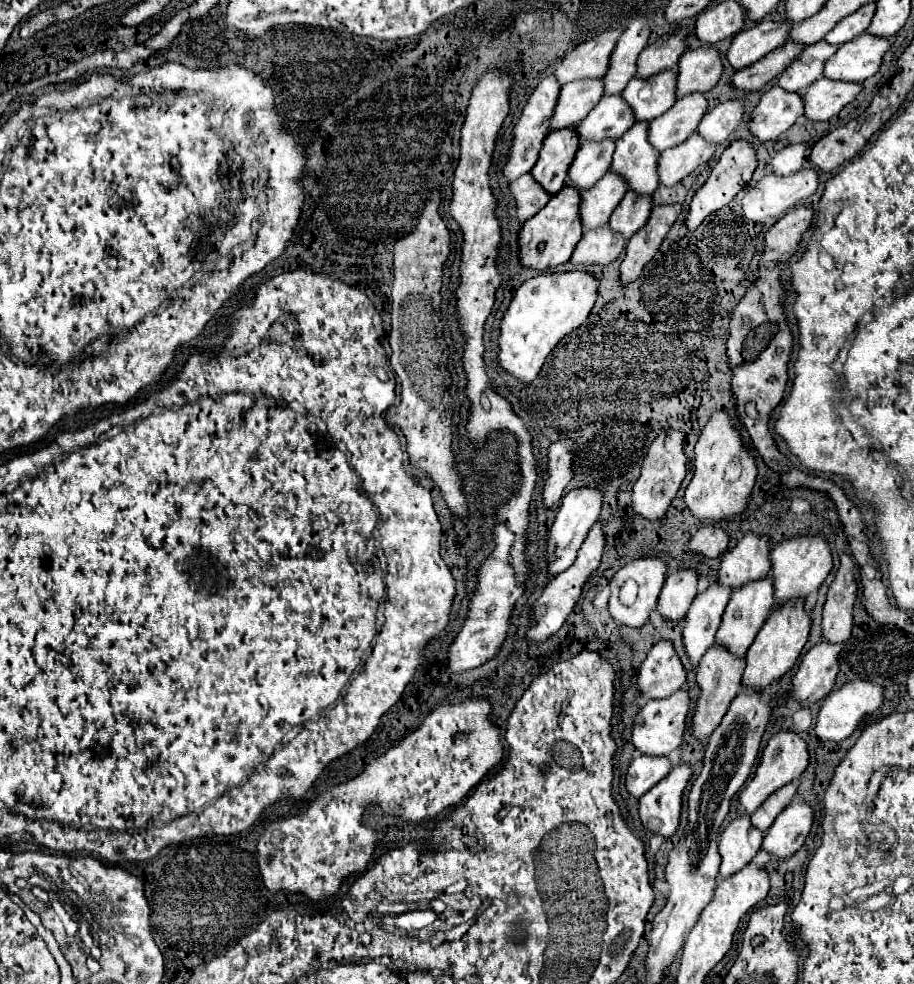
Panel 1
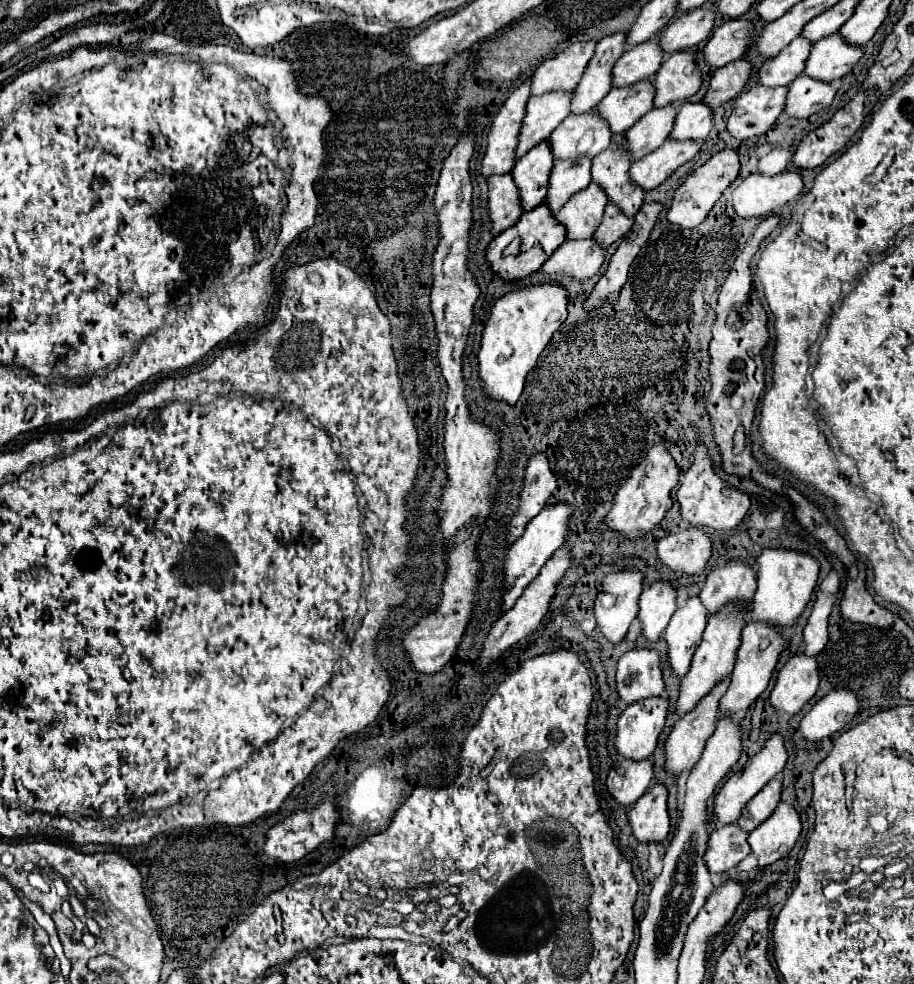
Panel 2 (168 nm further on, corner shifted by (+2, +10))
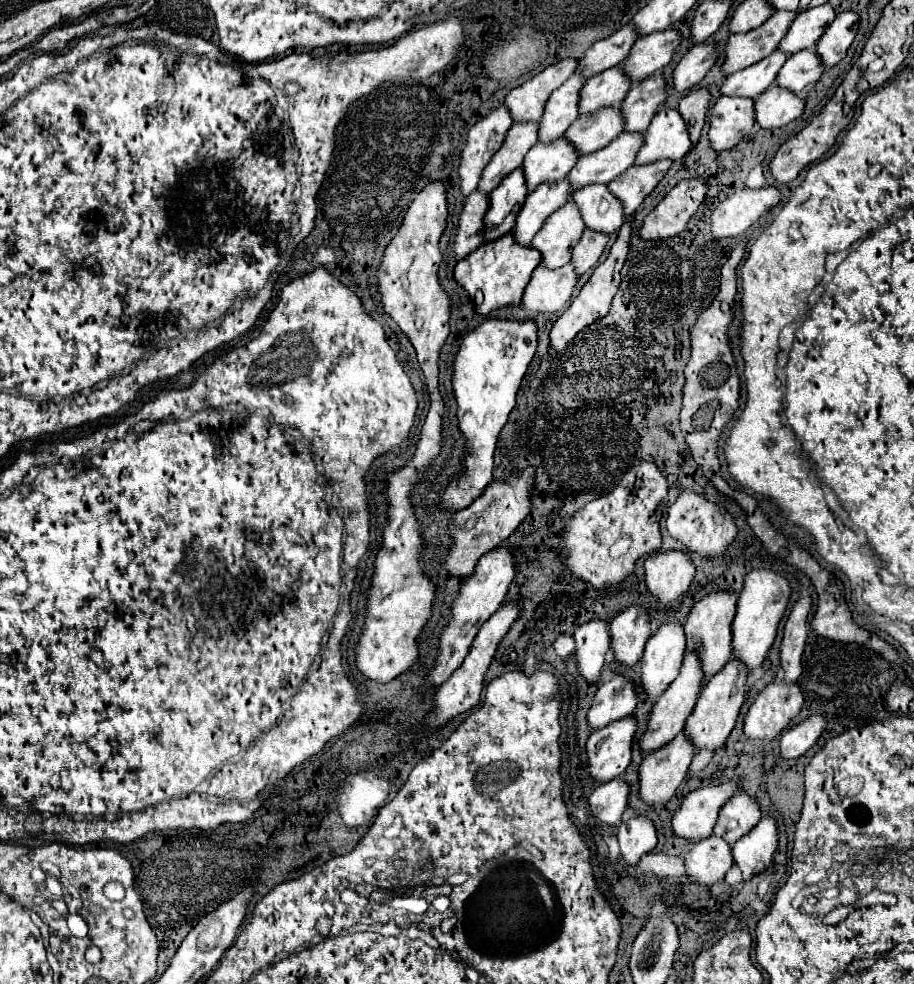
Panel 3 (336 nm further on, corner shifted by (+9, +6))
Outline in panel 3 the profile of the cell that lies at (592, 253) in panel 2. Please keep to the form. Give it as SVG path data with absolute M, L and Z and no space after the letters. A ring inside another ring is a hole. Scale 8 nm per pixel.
M564 265L554 271L544 267L534 269L532 279L522 297L524 309L532 315L558 313L572 297L576 281L578 275L574 273L572 265Z

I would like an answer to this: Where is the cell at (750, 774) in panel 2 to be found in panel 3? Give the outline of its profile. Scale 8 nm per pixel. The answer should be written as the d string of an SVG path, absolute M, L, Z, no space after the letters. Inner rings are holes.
M732 779L716 787L702 787L696 791L690 791L680 809L672 817L672 831L676 837L688 839L688 841L700 841L712 835L712 829L716 825L716 817L720 807L740 791L740 781Z

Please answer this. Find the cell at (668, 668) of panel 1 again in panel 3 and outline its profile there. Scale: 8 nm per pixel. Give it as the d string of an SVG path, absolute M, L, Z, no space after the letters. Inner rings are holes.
M614 675L610 681L602 683L596 689L594 703L586 713L588 727L598 731L606 727L608 723L624 719L634 711L636 703L638 699L636 699L632 681L622 675Z

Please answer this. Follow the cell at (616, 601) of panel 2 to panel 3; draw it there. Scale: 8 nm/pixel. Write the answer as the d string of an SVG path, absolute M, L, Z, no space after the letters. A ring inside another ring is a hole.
M592 619L574 631L576 669L590 685L594 685L600 677L604 655L608 651L608 635L608 621L600 619Z

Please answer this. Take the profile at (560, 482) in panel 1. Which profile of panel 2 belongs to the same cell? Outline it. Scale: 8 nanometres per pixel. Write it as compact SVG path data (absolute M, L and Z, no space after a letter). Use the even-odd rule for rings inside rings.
M537 453L529 459L529 467L525 469L525 487L521 491L519 511L509 523L509 541L515 541L523 535L527 523L541 513L547 505L547 499L555 491L557 481L551 473L549 461L545 453Z

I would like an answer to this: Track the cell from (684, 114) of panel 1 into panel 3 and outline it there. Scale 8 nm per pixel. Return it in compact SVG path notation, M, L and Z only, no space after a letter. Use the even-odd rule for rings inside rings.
M620 133L606 149L580 157L574 169L566 175L572 191L594 183L608 185L616 175L632 167L640 143L642 133Z

